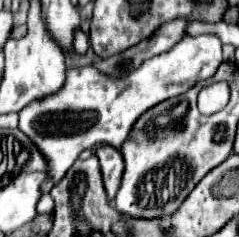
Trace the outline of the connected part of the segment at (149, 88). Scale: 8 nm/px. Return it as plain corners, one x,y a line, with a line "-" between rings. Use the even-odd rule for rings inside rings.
186,35
176,47
172,47
168,52
162,53
158,57
144,61
142,67
128,73
126,77
118,77
118,79
106,77
96,69
70,69
60,93
56,93
48,99
42,99
40,103
30,103
28,107
24,107
24,111
20,111
20,131
30,137
30,141
38,147
38,151
42,153
42,157
48,163
48,171
46,171
48,179
40,185
40,191
48,193
66,175
66,171
74,165
74,161
78,159
78,155
84,149
92,149
100,143
120,149
120,143
124,143
124,139
128,137
128,131
132,129
132,123
136,123
136,119
148,107
154,107
156,103
160,103
168,97
186,93
198,81
212,77
220,63
222,63
222,43
216,35
198,35
198,37

